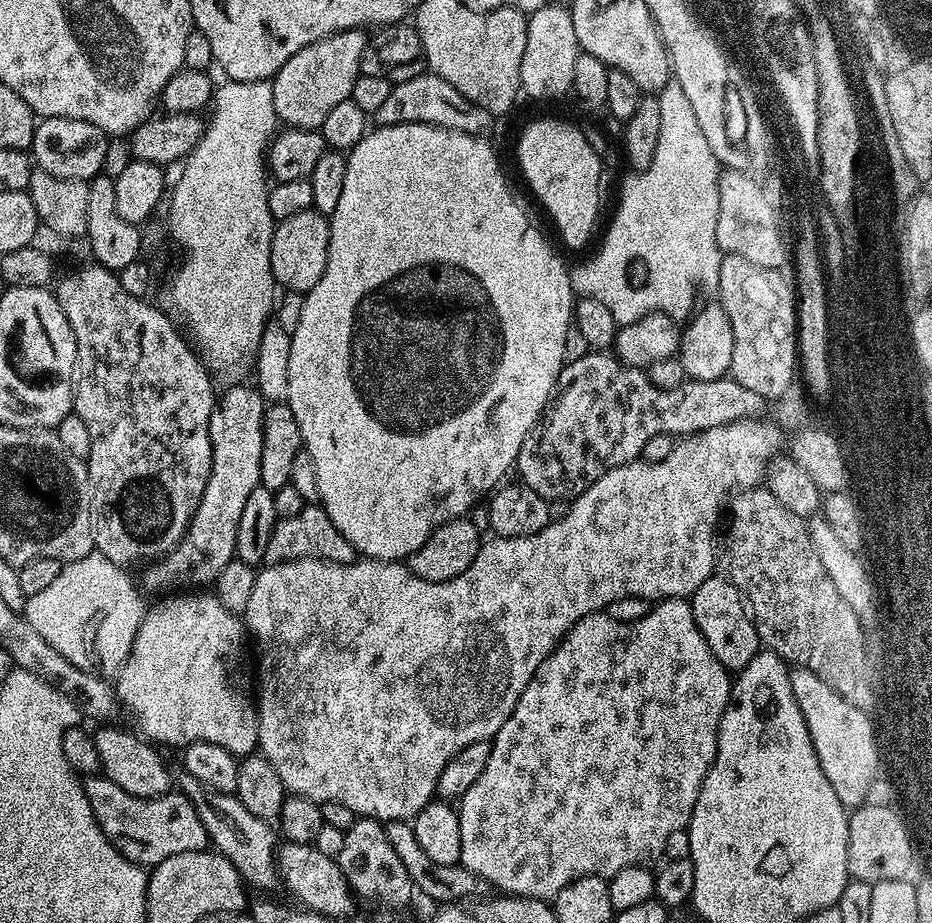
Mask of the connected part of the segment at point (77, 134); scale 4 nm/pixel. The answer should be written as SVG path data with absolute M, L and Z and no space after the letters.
M45 116L34 130L30 159L39 171L54 174L54 178L89 181L103 173L102 161L106 158L109 139L109 133L85 120Z

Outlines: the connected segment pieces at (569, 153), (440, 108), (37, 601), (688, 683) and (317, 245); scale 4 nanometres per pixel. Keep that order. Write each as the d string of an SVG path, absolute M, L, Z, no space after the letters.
M548 116L532 120L520 132L520 141L516 144L516 160L520 163L520 172L529 190L548 211L565 246L586 247L596 228L596 219L600 216L602 157L590 150L590 142L586 142L584 137L584 128L575 128L564 120L551 120Z
M421 74L393 84L384 105L374 114L377 125L385 124L433 124L435 128L449 128L455 132L465 132L471 136L487 137L492 128L494 113L470 102L466 94L454 90L446 78L431 74Z
M95 550L86 558L69 560L61 567L54 583L46 586L46 590L41 590L39 594L27 597L22 615L30 622L30 626L34 626L34 630L38 630L38 634L42 634L42 638L46 638L46 642L50 642L50 646L54 646L67 660L80 668L104 670L100 668L108 668L111 664L125 664L128 655L132 653L134 638L146 611L146 603L140 597L141 589L138 584L136 589L135 582L124 572L127 571L121 565L110 562L110 558Z
M687 599L661 600L655 606L649 607L648 612L641 620L635 620L634 622L618 622L614 618L610 618L607 611L604 610L592 612L586 618L582 618L568 631L568 635L561 640L558 647L545 658L542 666L537 670L535 678L526 686L526 690L522 690L520 700L514 706L510 718L506 718L506 722L502 722L502 730L498 730L498 734L492 737L490 741L492 749L490 750L490 758L486 758L486 770L482 770L482 774L478 774L478 782L474 782L474 786L470 786L470 790L466 790L466 794L461 796L458 801L460 825L462 826L460 863L464 867L474 870L474 874L486 878L486 882L490 882L493 889L499 890L501 893L510 896L528 896L531 900L548 902L558 894L558 890L562 890L562 886L570 886L570 882L574 882L583 876L603 876L607 878L618 874L618 870L622 870L626 866L634 866L635 864L648 866L653 863L651 860L661 859L664 856L666 841L670 839L670 834L674 834L674 830L685 830L688 827L694 810L694 802L698 802L700 787L716 757L718 730L724 717L724 711L728 709L728 702L732 698L732 685L733 681L730 679L729 669L724 668L722 662L718 662L718 658L714 658L702 630L698 630L698 622L694 622L692 606Z
M309 210L279 221L273 227L270 242L270 270L277 285L289 292L301 294L307 294L311 288L318 286L326 270L329 246L330 220L321 212Z

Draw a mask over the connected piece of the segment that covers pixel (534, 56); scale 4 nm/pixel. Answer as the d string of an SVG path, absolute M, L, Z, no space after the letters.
M547 2L528 16L526 54L522 54L520 86L523 95L536 100L552 100L571 89L574 61L581 51L578 34L574 34L574 18L567 7Z

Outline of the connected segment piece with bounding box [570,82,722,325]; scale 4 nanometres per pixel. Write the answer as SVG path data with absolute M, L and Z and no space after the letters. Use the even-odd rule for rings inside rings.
M665 84L658 99L662 127L650 166L633 171L621 182L620 201L600 249L570 272L573 293L605 304L617 325L629 324L651 312L664 312L677 322L687 321L697 307L696 291L720 286L722 251L715 230L722 168L702 135L682 86ZM635 260L641 260L648 271L641 284L628 277L628 267Z

